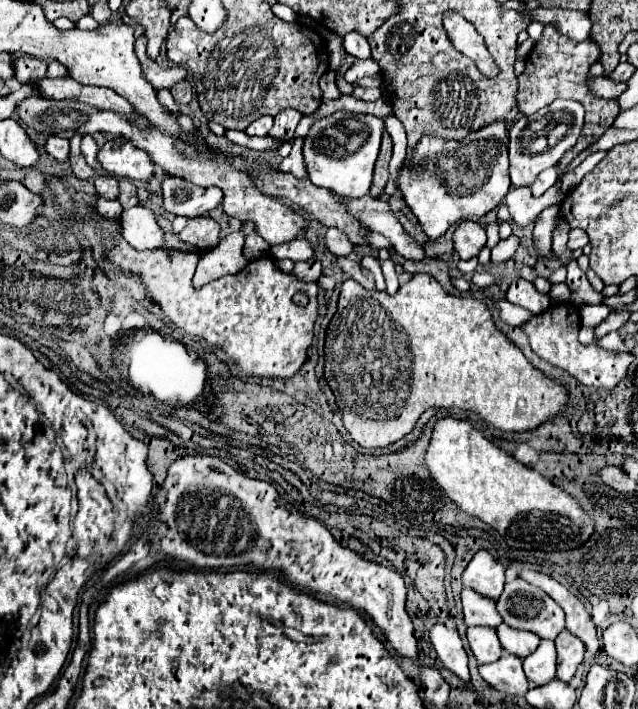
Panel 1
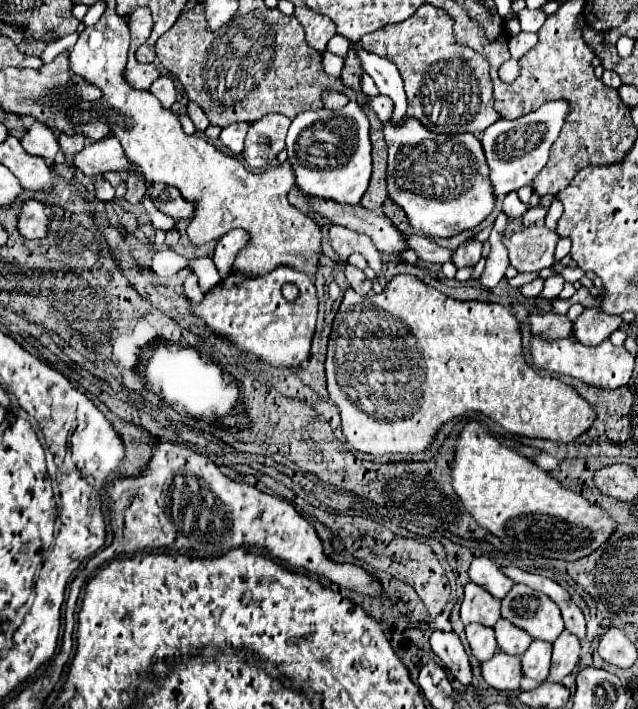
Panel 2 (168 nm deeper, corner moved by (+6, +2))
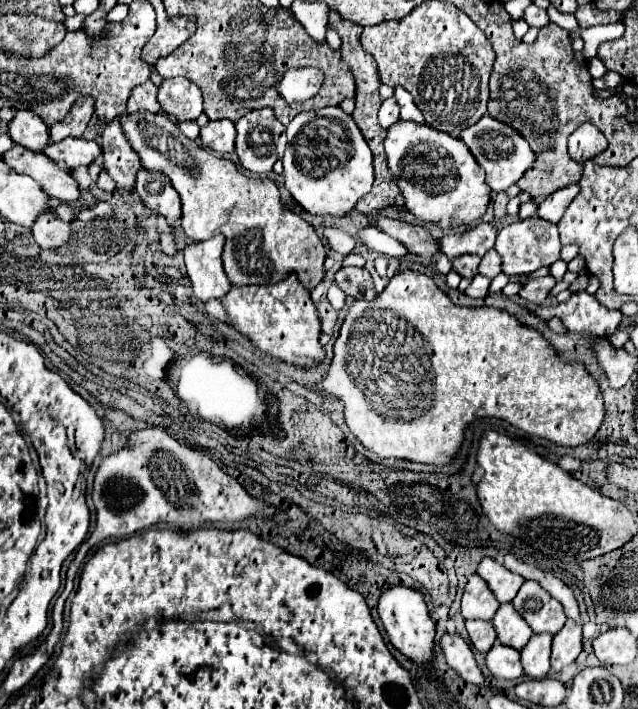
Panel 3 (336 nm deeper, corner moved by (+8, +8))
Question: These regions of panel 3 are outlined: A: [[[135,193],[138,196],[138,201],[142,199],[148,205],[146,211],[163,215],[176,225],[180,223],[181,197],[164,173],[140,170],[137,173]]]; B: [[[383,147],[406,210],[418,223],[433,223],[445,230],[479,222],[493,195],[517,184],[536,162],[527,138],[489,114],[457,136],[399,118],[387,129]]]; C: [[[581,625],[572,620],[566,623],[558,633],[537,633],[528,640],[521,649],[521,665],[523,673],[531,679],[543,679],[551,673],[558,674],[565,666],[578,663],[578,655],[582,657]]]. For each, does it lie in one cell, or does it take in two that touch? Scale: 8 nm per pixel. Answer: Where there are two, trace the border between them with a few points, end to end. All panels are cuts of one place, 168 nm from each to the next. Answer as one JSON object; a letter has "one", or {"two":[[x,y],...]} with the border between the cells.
{"A":"one","B":{"two":[[456,136],[463,141],[483,170],[484,180],[492,195]]},"C":{"two":[[553,636],[550,643],[550,669],[552,672]]}}

